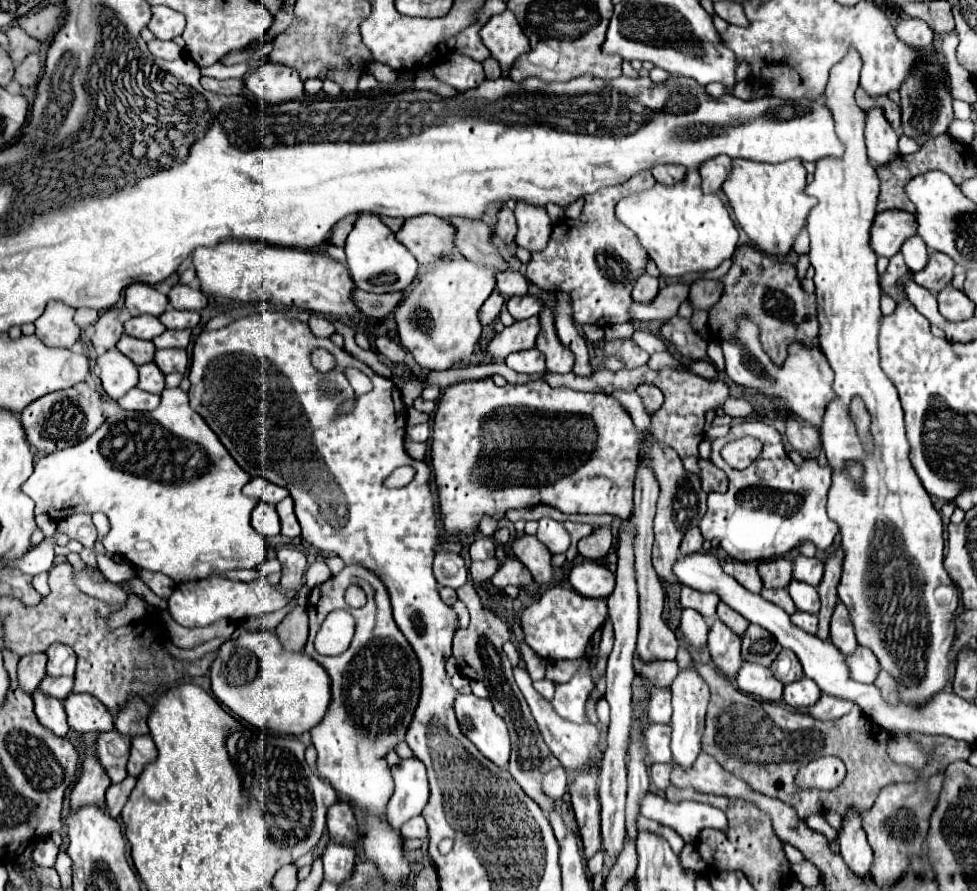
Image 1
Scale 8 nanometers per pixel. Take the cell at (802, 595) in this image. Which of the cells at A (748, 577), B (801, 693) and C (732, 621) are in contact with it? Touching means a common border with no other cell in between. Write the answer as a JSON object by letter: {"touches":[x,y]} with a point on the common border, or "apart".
{"A":"apart","B":"apart","C":"apart"}

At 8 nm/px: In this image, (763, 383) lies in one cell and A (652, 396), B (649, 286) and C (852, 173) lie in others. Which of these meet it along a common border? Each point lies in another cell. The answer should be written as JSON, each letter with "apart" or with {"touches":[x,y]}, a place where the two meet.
{"A":"apart","B":"apart","C":{"touches":[831,385]}}

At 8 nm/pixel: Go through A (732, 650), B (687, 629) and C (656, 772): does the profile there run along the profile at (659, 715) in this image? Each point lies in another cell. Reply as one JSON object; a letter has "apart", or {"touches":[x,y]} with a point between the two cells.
{"A":"apart","B":"apart","C":"apart"}

